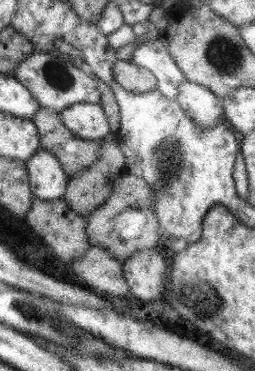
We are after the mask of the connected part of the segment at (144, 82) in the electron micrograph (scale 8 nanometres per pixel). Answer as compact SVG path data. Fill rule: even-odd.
M116 61L113 65L115 82L126 91L146 93L157 89L157 79L151 71L132 61Z

